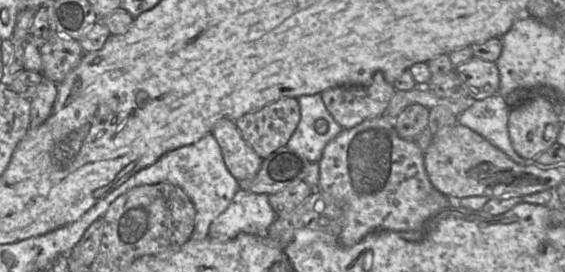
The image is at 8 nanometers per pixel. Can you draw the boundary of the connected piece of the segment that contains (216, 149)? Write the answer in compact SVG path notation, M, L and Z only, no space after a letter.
M208 133L197 142L179 147L162 155L155 163L145 167L131 176L126 182L111 191L97 204L106 213L109 206L121 195L143 185L166 182L180 187L194 204L196 215L194 229L190 240L208 239L209 226L212 221L226 210L240 189L237 180L225 166L222 152L215 137Z

